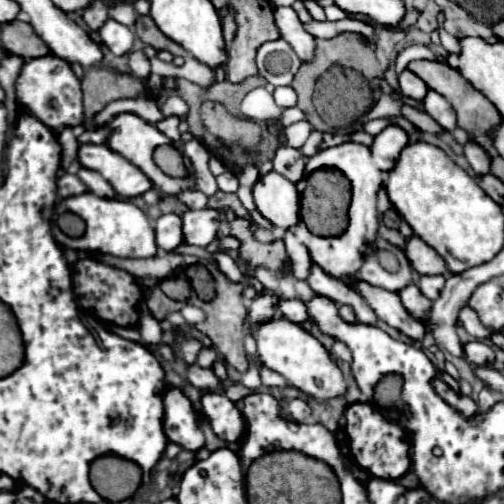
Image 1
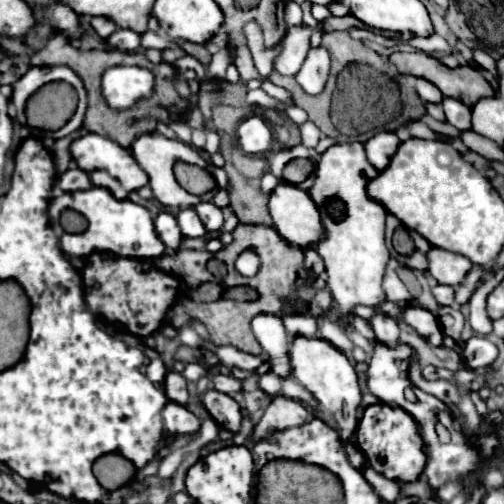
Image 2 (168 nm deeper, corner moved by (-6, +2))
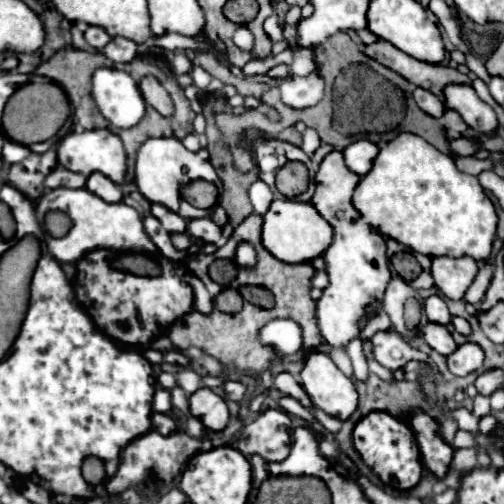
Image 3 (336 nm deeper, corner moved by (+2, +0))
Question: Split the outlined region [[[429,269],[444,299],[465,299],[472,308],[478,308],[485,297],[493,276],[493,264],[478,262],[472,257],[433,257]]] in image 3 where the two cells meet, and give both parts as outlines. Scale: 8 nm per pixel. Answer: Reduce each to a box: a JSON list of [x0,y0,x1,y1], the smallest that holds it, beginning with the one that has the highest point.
[[429,256,479,301],[465,262,493,308]]

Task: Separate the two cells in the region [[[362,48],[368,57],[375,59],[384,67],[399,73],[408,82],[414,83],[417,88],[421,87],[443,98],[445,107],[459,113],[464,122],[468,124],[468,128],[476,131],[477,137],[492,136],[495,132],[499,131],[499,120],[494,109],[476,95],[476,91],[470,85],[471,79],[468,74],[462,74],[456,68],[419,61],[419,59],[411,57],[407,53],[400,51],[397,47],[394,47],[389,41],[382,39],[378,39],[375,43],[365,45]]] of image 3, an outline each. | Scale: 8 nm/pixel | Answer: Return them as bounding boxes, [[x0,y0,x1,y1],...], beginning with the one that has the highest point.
[[362,39,471,98],[442,83,499,137]]

